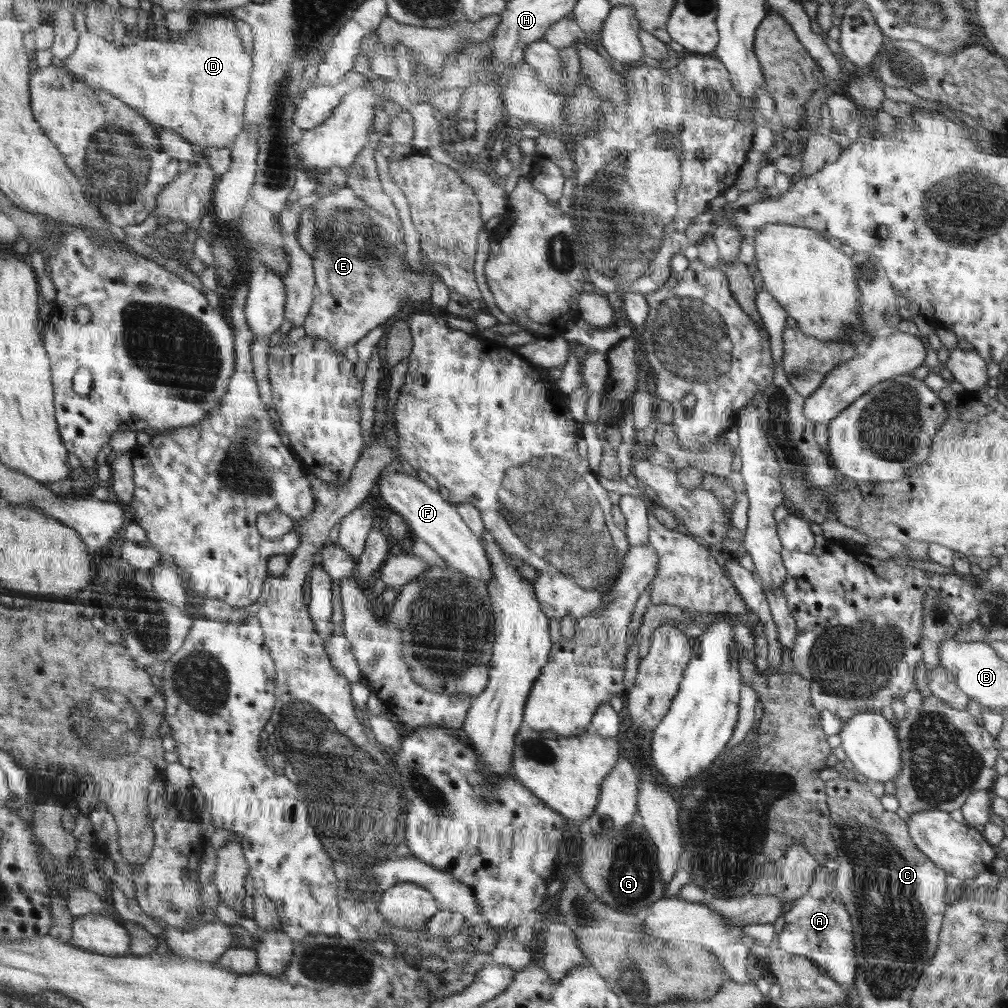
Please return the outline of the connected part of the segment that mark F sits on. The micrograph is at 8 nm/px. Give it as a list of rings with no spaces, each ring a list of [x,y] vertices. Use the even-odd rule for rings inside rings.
[[[392,467],[379,475],[376,488],[376,496],[388,504],[393,512],[403,517],[416,537],[429,544],[448,566],[486,584],[490,582],[493,573],[484,550],[485,546],[482,545],[482,538],[464,524],[465,520],[460,518],[460,513],[456,512],[456,508],[450,506],[450,502],[446,502],[437,490],[432,490],[424,481],[407,475],[402,469],[396,470]]]

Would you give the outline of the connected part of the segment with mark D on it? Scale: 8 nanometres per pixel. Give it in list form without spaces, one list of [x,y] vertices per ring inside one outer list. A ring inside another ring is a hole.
[[[232,15],[222,16],[200,16],[199,25],[194,30],[187,32],[170,32],[164,40],[156,38],[150,38],[140,40],[136,44],[123,45],[118,42],[110,42],[105,37],[100,36],[98,33],[85,32],[80,34],[79,41],[77,42],[76,50],[64,61],[59,63],[59,67],[64,67],[70,72],[70,76],[76,77],[76,80],[82,80],[84,84],[88,84],[90,88],[98,88],[98,90],[104,90],[110,92],[112,96],[118,97],[120,101],[123,101],[127,106],[130,106],[136,112],[142,114],[148,118],[152,123],[159,125],[160,128],[170,129],[172,132],[177,132],[180,137],[190,142],[192,145],[199,145],[202,149],[224,149],[229,148],[235,140],[242,134],[244,129],[244,112],[246,112],[246,101],[248,94],[248,84],[251,84],[250,70],[252,68],[252,61],[250,54],[244,52],[244,46],[242,46],[242,40],[238,38],[238,32],[236,32],[236,26],[234,26],[235,17]]]

